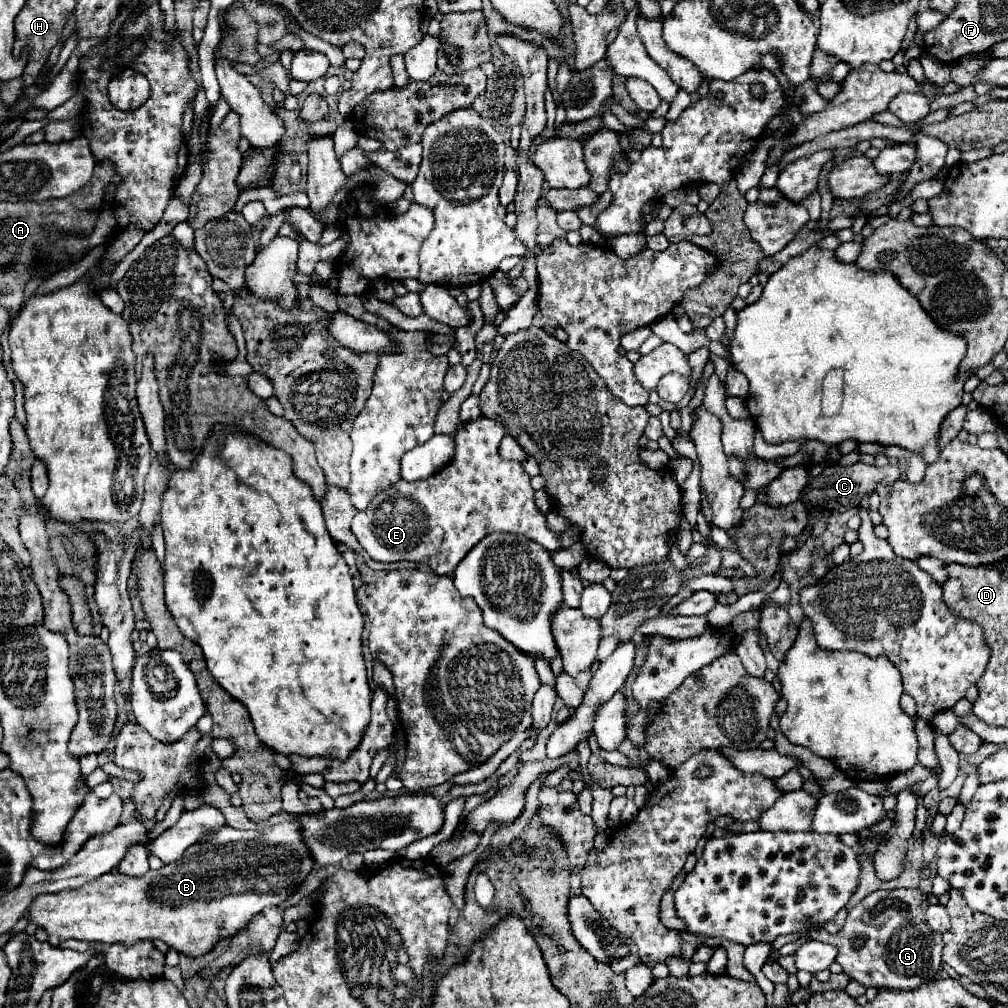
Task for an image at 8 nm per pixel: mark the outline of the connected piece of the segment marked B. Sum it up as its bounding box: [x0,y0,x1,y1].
[25,822,313,958]

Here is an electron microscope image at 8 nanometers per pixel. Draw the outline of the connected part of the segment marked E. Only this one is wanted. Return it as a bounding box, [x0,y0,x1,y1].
[351,416,563,574]

